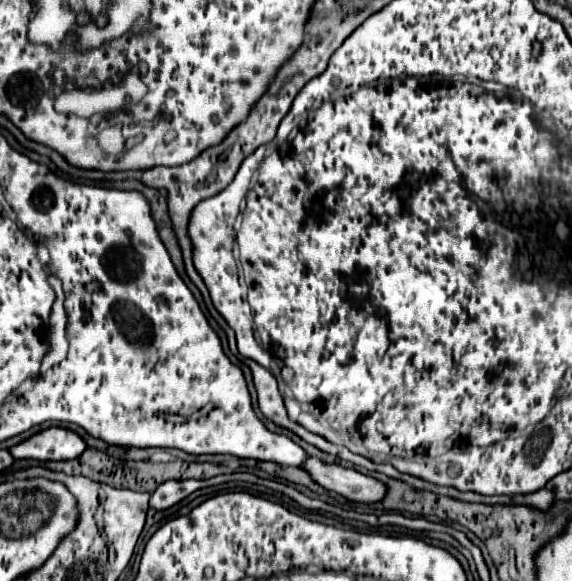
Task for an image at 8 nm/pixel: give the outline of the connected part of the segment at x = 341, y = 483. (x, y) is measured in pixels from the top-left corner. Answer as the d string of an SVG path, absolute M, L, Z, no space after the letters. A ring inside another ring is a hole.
M310 457L302 465L324 489L336 491L338 495L360 501L360 503L376 503L382 501L382 497L388 493L388 487L368 475L358 473L356 469L346 469L338 465L326 465L316 457Z

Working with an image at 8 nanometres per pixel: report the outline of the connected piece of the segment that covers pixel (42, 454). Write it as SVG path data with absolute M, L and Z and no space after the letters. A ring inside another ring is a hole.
M50 427L34 437L14 445L10 453L14 459L36 459L36 461L70 461L84 453L86 443L68 429Z

